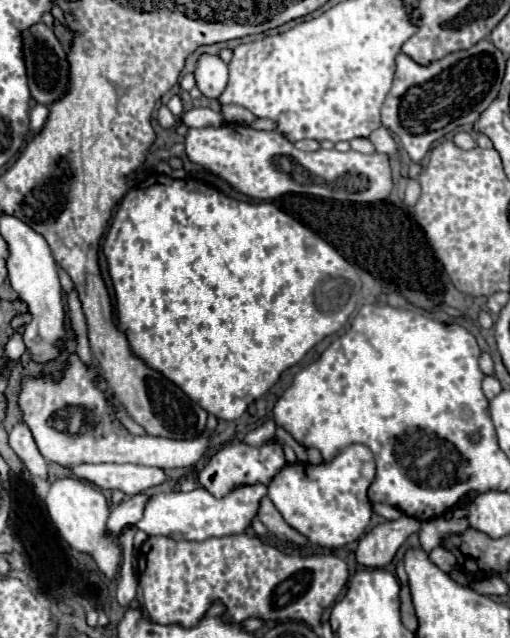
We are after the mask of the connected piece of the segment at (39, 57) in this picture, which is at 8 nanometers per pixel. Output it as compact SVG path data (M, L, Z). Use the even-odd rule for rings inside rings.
M35 23L29 29L21 31L23 41L23 59L27 67L27 81L31 89L31 97L37 103L51 103L59 97L63 97L67 89L67 55L61 47L55 33L45 23Z

